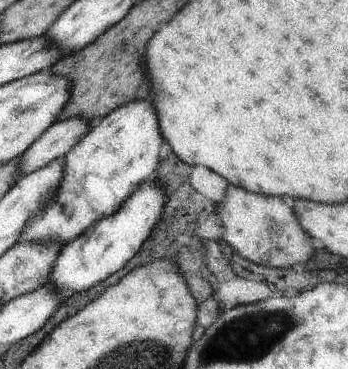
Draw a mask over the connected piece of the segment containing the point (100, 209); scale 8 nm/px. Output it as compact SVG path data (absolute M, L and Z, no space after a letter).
M136 100L126 105L120 106L115 110L112 110L106 117L100 118L100 120L93 124L92 128L88 133L63 157L63 174L60 180L60 183L57 185L57 188L53 192L53 195L45 201L45 205L35 213L35 216L31 220L31 223L23 229L23 232L20 234L18 243L45 243L50 245L51 243L59 243L60 245L66 245L68 242L75 240L78 236L81 236L84 232L87 232L89 227L92 227L92 224L97 224L100 220L110 217L112 214L115 214L120 210L124 205L124 202L130 198L132 194L143 184L146 183L148 179L152 178L154 172L159 166L160 160L160 148L163 143L163 137L161 136L159 126L157 124L157 117L152 107L150 100Z

